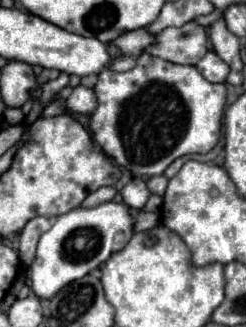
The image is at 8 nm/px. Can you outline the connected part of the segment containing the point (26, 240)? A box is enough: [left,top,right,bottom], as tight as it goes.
[19,216,51,266]

